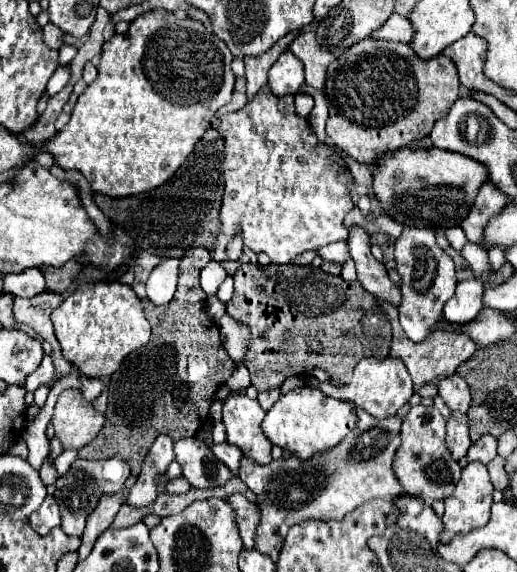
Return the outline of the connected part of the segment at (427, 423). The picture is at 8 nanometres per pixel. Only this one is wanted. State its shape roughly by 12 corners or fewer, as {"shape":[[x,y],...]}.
{"shape":[[411,407],[393,471],[427,505],[461,477],[443,415]]}

